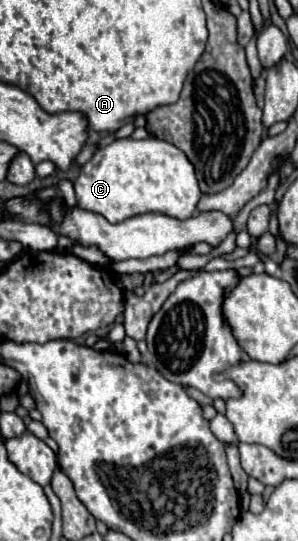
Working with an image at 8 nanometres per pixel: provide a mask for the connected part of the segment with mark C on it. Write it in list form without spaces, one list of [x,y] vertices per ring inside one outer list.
[[[131,137],[115,139],[107,147],[97,149],[75,179],[75,195],[79,207],[103,215],[109,223],[121,223],[141,213],[163,213],[185,221],[193,217],[201,199],[195,169],[187,155],[155,137],[141,141]]]

